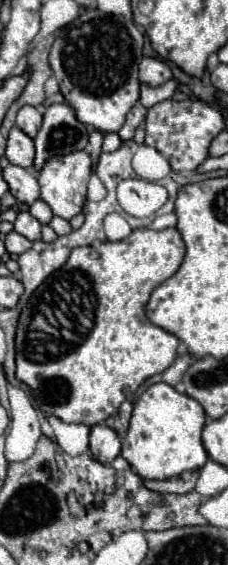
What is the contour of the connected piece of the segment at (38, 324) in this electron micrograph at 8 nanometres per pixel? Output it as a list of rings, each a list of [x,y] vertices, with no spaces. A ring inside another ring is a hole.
[[[172,227],[172,229],[162,229],[162,231],[154,231],[154,229],[136,229],[136,231],[132,231],[130,237],[122,239],[122,241],[116,241],[116,243],[106,241],[106,243],[100,243],[98,247],[90,247],[90,245],[88,245],[88,247],[76,247],[76,249],[70,253],[68,261],[64,263],[64,267],[60,267],[60,269],[54,271],[48,279],[42,281],[42,285],[32,293],[28,305],[22,309],[20,319],[18,319],[18,329],[16,329],[16,379],[22,381],[22,383],[26,383],[26,385],[30,387],[32,397],[34,397],[34,401],[36,401],[36,405],[40,407],[42,413],[46,413],[46,415],[50,413],[50,415],[58,417],[58,419],[64,421],[64,423],[82,423],[82,425],[88,425],[88,427],[98,425],[98,423],[106,421],[108,417],[116,415],[118,409],[120,409],[120,405],[122,405],[122,401],[126,401],[126,399],[132,401],[136,389],[138,389],[148,377],[152,377],[152,375],[156,375],[156,373],[162,373],[164,369],[168,369],[168,367],[174,363],[178,339],[176,339],[174,335],[166,333],[164,329],[152,325],[152,323],[148,321],[146,313],[144,313],[144,307],[146,307],[146,303],[148,303],[148,299],[150,299],[150,293],[152,293],[160,283],[164,283],[168,277],[172,277],[172,275],[178,271],[178,267],[180,267],[180,263],[182,263],[182,259],[184,259],[184,253],[186,253],[184,241],[182,241],[180,233],[178,233],[174,227]]]

